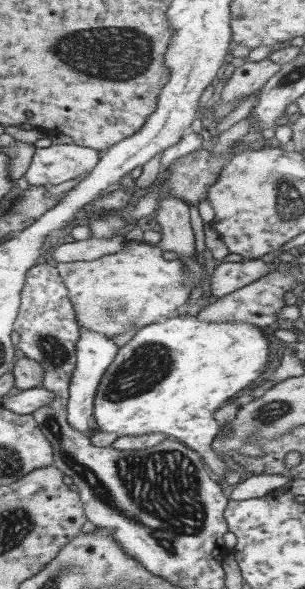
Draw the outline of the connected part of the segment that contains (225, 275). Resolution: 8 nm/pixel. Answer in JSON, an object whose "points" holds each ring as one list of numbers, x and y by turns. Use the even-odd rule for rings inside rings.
{"points":[[260,259,240,261,240,263,220,263,208,277,210,293,217,298,228,295,235,289,264,277,268,272,266,264]]}

